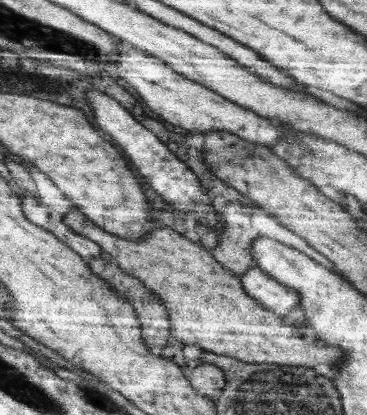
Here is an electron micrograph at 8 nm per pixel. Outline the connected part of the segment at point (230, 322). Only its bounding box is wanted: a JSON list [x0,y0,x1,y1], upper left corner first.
[64,208,342,366]

